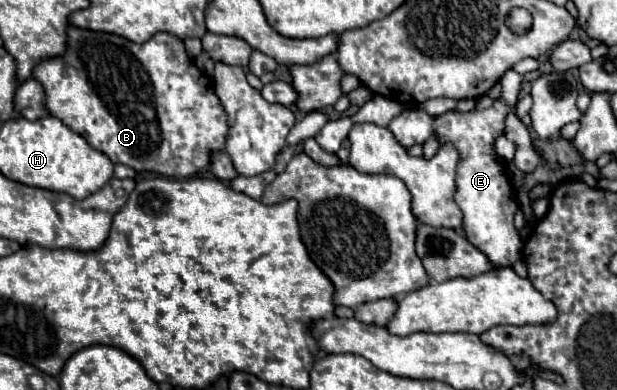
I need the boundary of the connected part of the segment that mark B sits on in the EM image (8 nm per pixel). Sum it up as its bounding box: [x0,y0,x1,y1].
[32,26,230,178]

